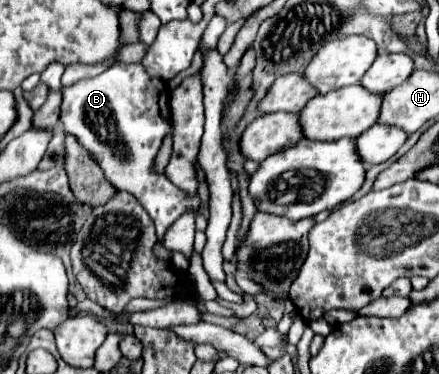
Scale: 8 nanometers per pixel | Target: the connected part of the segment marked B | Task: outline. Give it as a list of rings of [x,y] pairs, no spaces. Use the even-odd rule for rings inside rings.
[[[116,61],[102,75],[64,87],[62,95],[64,101],[60,121],[64,123],[66,133],[78,139],[88,155],[100,165],[104,177],[116,187],[116,191],[128,191],[140,201],[156,225],[158,243],[162,243],[168,227],[178,217],[186,211],[198,211],[198,195],[186,195],[166,175],[152,171],[164,137],[174,131],[168,105],[168,87],[164,81],[150,77],[140,63],[132,65]]]

